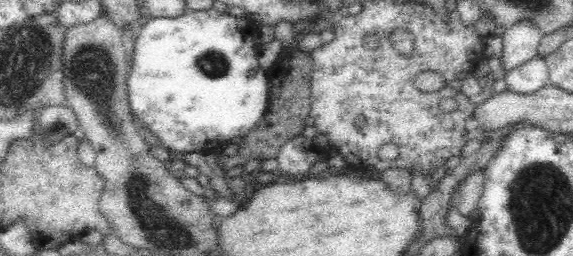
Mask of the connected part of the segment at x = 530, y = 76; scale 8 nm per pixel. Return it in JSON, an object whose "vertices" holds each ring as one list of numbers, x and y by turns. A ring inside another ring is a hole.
{"vertices":[[537,56,528,63,524,63,522,67,518,67,517,70,506,73,505,81,510,91,532,95,551,83,550,70,545,58]]}

